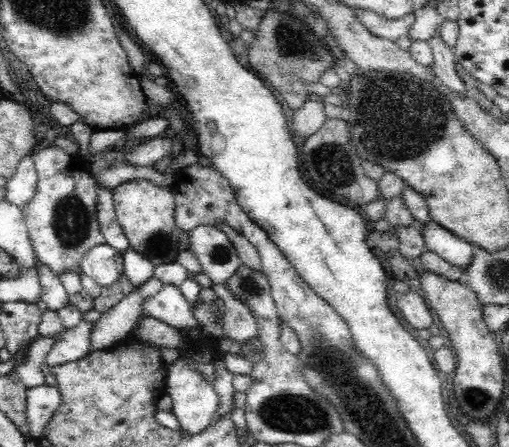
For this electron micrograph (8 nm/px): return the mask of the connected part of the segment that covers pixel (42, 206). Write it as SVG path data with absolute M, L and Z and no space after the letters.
M49 145L33 154L32 160L38 175L36 196L21 208L21 211L24 213L36 259L48 266L55 276L60 277L66 273L81 275L82 258L92 248L105 243L97 219L97 192L94 178L85 163L81 161L79 154L71 155Z

